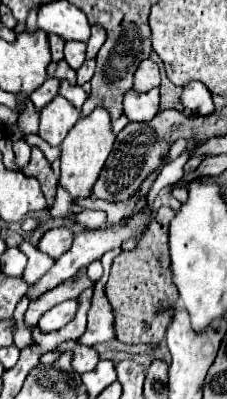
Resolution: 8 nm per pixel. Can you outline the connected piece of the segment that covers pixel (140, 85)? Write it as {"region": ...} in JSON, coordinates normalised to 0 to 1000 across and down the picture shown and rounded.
{"region":[[[630,150],[612,160],[612,170],[595,175],[595,206],[586,206],[586,226],[604,231],[648,231],[665,221],[700,216],[700,170],[674,150]]]}

